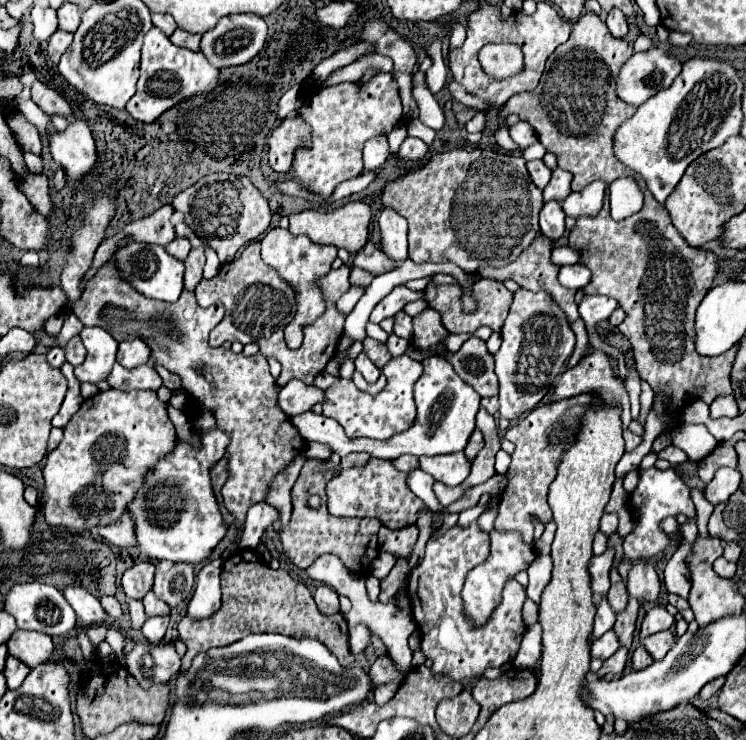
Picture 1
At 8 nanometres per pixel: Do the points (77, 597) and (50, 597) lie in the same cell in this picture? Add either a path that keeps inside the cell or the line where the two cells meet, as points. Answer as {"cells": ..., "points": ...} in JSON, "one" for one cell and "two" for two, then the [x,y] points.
{"cells":"two","points":[[62,590],[63,594],[65,595],[65,598],[67,599],[67,602],[71,604],[76,614]]}

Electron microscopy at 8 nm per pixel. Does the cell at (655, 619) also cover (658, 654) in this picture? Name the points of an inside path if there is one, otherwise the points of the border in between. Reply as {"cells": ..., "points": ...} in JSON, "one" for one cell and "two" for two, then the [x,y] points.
{"cells":"two","points":[[642,639],[648,638],[653,634],[662,632],[663,630],[673,629]]}

